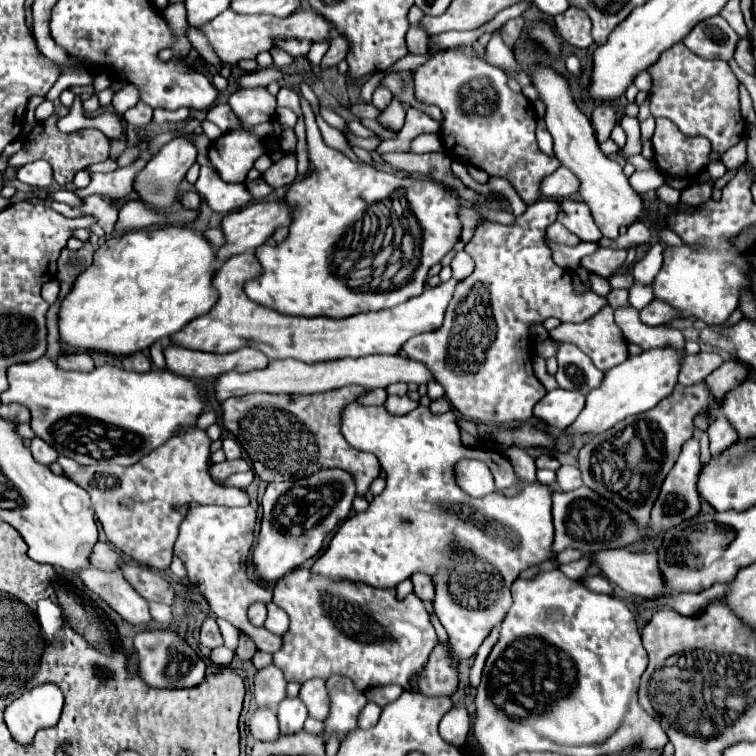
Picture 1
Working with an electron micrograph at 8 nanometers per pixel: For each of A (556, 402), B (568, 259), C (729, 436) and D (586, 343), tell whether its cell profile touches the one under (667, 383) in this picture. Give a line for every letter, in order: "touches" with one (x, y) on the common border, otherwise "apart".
A: touches (579, 413)
B: apart
C: apart
D: touches (617, 363)

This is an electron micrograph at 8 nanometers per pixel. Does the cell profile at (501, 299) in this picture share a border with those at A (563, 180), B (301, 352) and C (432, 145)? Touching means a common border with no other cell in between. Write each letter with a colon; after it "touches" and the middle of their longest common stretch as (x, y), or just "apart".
A: touches (551, 198)
B: touches (443, 319)
C: apart

